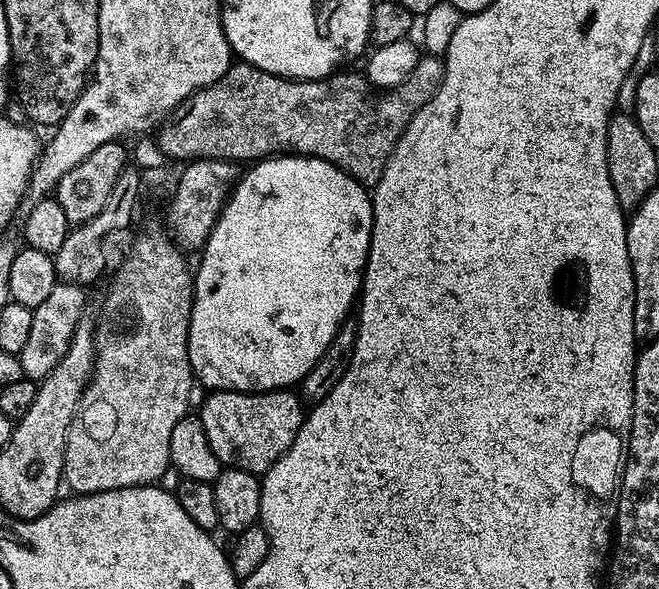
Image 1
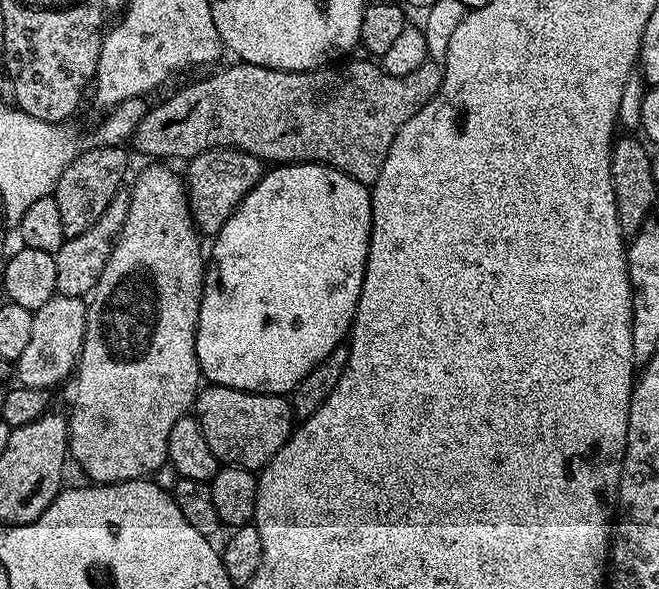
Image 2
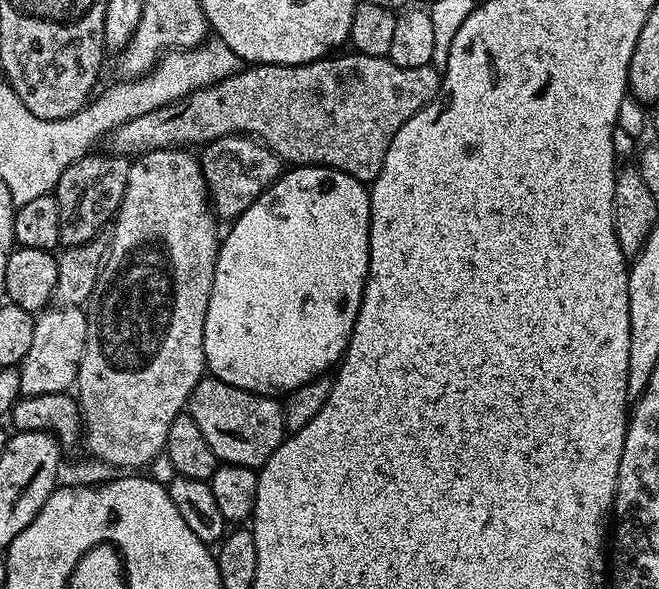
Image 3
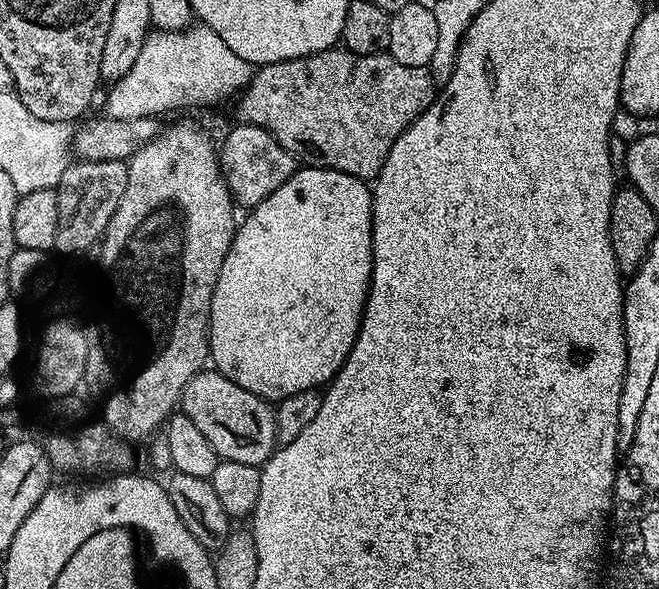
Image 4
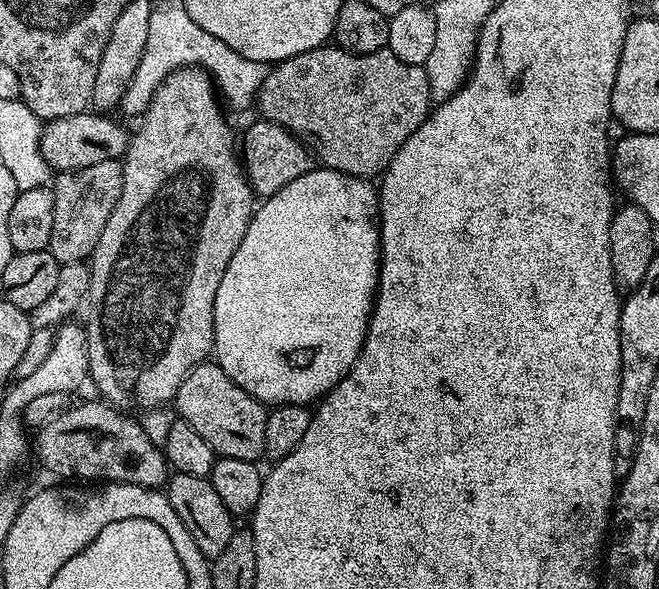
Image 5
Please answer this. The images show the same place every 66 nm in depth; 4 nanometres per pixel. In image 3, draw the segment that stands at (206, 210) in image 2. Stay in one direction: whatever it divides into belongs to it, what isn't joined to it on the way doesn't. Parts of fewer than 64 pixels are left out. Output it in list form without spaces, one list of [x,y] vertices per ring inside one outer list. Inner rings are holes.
[[[224,136],[221,140],[215,140],[203,145],[198,159],[200,167],[204,170],[204,178],[208,181],[208,194],[210,207],[220,222],[231,222],[247,210],[257,198],[261,196],[282,175],[282,161],[280,157],[267,148],[265,144],[251,136]]]

